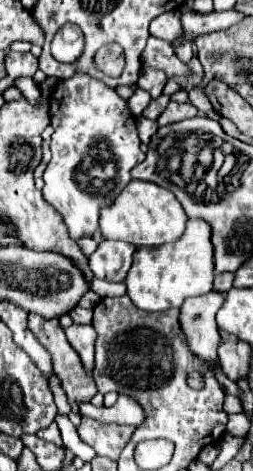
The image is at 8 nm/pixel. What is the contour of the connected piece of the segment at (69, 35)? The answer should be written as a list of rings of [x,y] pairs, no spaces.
[[[63,25],[51,43],[51,53],[57,61],[75,61],[83,51],[83,33],[77,25]]]

